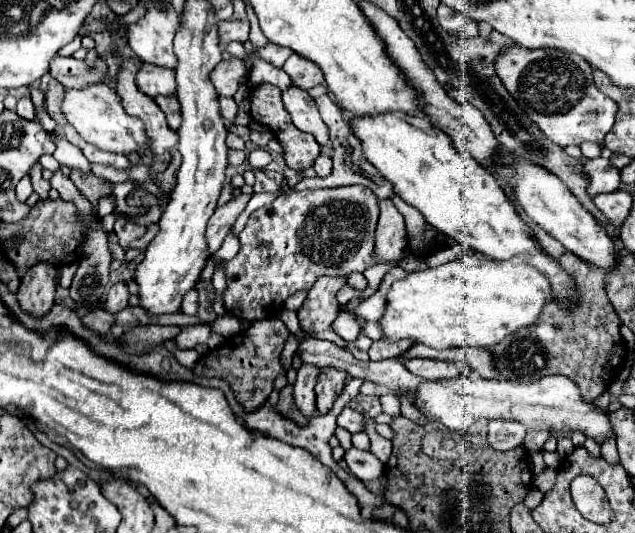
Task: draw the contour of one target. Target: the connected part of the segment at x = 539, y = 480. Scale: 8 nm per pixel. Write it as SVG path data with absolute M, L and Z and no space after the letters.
M546 468L540 476L534 478L534 484L536 488L542 492L542 494L548 494L552 488L554 488L554 482L556 482L556 470L554 468Z

